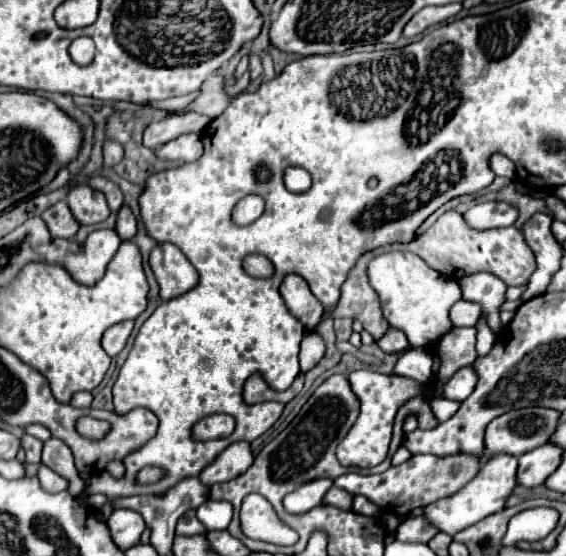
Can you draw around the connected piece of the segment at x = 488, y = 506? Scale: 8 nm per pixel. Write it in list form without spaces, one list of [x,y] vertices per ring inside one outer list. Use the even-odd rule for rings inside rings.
[[[495,454],[481,466],[477,476],[471,482],[467,482],[461,490],[457,490],[455,494],[441,498],[439,502],[433,502],[431,506],[427,506],[425,516],[429,518],[431,524],[439,526],[441,532],[447,532],[453,536],[459,530],[483,520],[485,516],[503,510],[507,498],[511,496],[511,492],[515,488],[517,488],[517,456]]]

